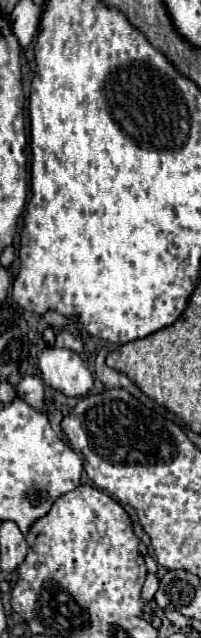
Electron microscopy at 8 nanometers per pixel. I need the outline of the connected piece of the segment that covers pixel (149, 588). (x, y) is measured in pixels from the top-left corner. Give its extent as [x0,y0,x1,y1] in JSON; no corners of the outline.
[141,573,159,603]

